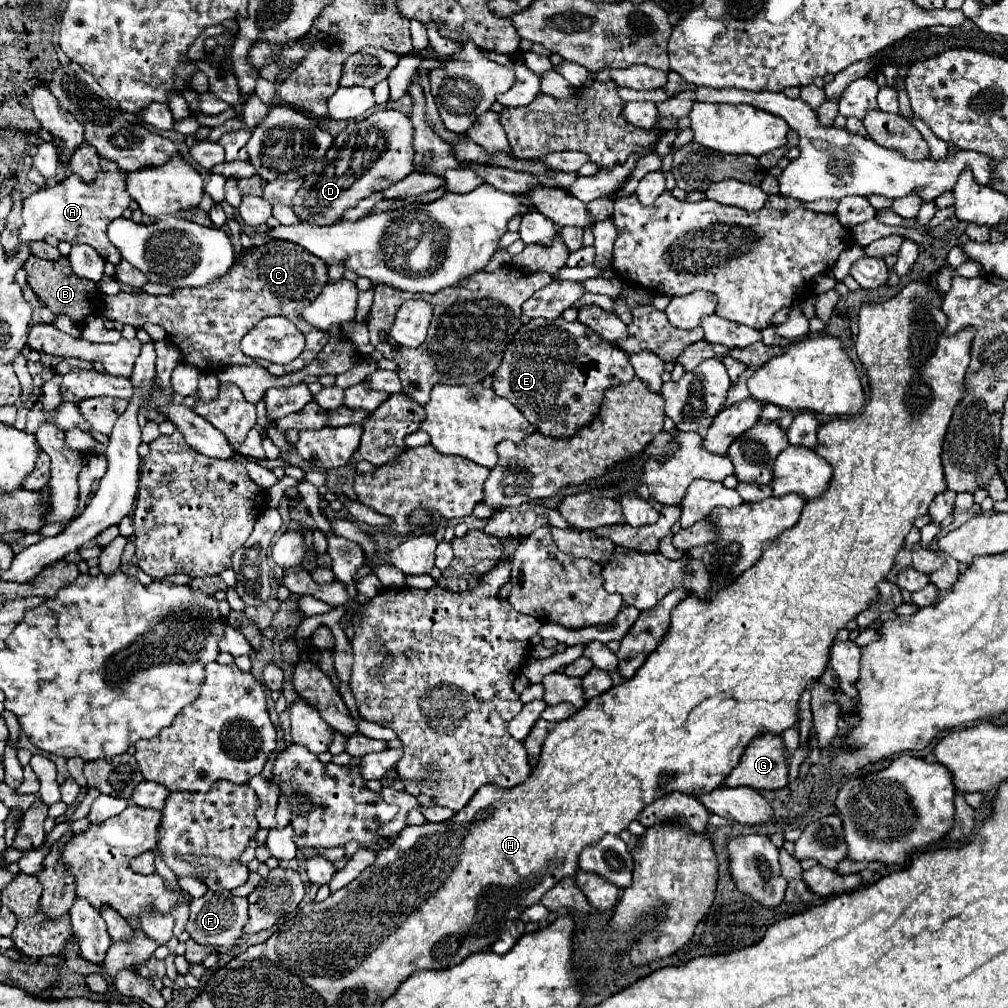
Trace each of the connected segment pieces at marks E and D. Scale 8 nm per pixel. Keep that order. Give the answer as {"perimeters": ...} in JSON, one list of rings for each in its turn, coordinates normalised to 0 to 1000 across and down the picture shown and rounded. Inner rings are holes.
{"perimeters":[[[[558,314],[526,316],[502,344],[500,356],[488,372],[488,386],[512,402],[532,428],[560,436],[589,418],[601,386],[623,380],[627,374],[629,364],[623,352],[615,344],[597,340],[579,320],[563,320]]],[[[381,108],[373,110],[359,120],[345,122],[345,126],[331,138],[325,154],[313,162],[313,168],[302,176],[290,209],[300,221],[312,221],[325,225],[339,217],[341,209],[353,205],[357,197],[363,197],[383,186],[399,180],[411,170],[411,126],[397,110]]]]}

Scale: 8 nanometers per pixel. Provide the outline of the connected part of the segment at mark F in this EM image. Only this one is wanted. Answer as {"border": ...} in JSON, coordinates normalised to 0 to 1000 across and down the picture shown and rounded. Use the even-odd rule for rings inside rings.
{"border":[[[206,884],[202,890],[188,894],[188,912],[183,922],[198,938],[228,939],[240,928],[240,920],[244,914],[246,914],[246,892],[244,890],[230,890],[228,884],[222,884],[214,894],[214,886]]]}

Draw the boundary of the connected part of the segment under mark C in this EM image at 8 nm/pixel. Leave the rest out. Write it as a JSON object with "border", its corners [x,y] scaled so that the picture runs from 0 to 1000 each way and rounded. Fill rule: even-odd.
{"border":[[[268,239],[256,247],[252,247],[250,251],[242,251],[242,261],[236,261],[232,263],[222,275],[216,275],[214,279],[210,279],[208,283],[202,283],[202,285],[192,285],[192,287],[177,287],[173,293],[159,293],[159,295],[153,295],[153,293],[147,293],[147,291],[141,291],[141,293],[131,293],[131,291],[123,291],[119,289],[117,293],[107,293],[103,295],[103,305],[101,305],[101,313],[105,316],[111,316],[111,318],[121,318],[125,322],[133,322],[133,324],[139,324],[143,320],[155,320],[159,324],[165,326],[167,330],[167,338],[173,340],[181,352],[183,352],[183,358],[185,360],[190,360],[194,362],[196,366],[204,368],[204,370],[210,370],[210,368],[216,368],[220,364],[226,364],[226,362],[250,362],[250,360],[256,360],[260,364],[264,364],[270,372],[278,374],[278,372],[284,372],[284,370],[290,370],[290,368],[298,368],[302,366],[306,360],[310,360],[313,356],[313,352],[319,348],[319,344],[323,342],[325,338],[325,332],[319,330],[319,328],[313,328],[312,324],[306,324],[304,320],[300,320],[298,316],[298,311],[304,303],[308,303],[319,289],[319,285],[325,281],[325,263],[319,261],[319,257],[308,253],[304,247],[300,245],[294,245],[292,241],[286,241],[286,239]],[[268,313],[282,313],[284,316],[288,316],[304,334],[304,344],[302,348],[298,350],[296,356],[292,356],[290,360],[286,362],[274,362],[274,360],[268,360],[268,358],[260,358],[260,356],[248,356],[240,350],[238,346],[238,336],[262,314],[268,314]]]}

